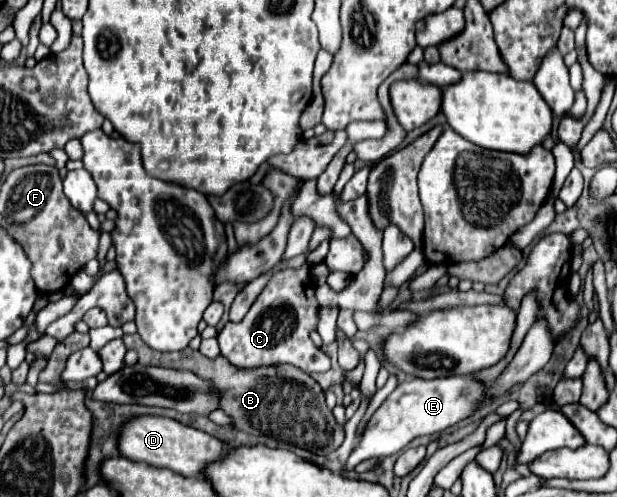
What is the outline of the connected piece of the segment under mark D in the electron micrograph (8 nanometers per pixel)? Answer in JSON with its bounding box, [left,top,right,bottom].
[119,415,227,481]

